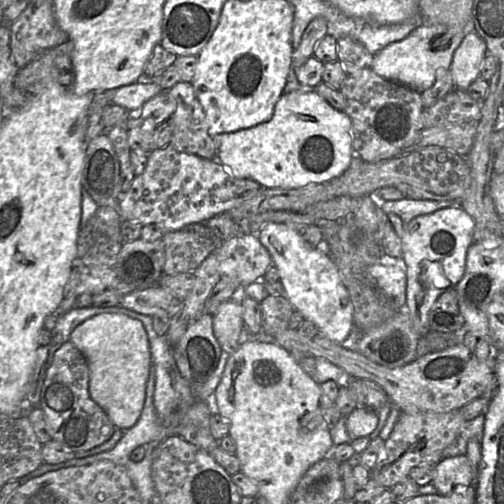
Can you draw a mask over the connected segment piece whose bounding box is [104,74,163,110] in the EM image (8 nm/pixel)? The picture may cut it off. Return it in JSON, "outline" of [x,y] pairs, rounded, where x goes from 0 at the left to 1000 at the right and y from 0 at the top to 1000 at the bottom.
{"outline":[[[282,147],[266,165],[208,179],[214,200],[248,212],[254,218],[276,216],[280,210],[315,187],[323,177],[298,163],[298,155]]]}

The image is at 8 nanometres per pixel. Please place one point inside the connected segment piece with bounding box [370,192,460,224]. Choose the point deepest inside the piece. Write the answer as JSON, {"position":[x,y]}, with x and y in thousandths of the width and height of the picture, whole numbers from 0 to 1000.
{"position":[808,415]}

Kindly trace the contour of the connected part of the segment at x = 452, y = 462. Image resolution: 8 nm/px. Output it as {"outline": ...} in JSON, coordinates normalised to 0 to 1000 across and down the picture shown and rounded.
{"outline":[[[925,901],[907,905],[881,905],[863,923],[863,940],[857,960],[873,982],[940,962],[942,942]]]}

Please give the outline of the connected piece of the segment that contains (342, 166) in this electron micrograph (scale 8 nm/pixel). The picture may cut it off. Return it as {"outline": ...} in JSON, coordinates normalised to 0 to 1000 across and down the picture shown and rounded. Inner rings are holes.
{"outline":[[[615,171],[562,187],[534,240],[468,262],[433,266],[423,276],[429,317],[466,353],[502,357],[520,373],[587,375],[653,361],[694,331],[702,310],[694,232],[683,220],[663,216]]]}

